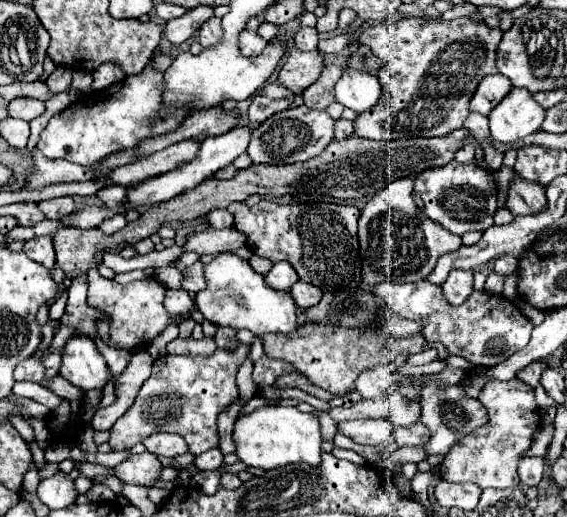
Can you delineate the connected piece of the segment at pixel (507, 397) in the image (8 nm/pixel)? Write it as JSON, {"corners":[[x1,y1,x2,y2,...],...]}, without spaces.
{"corners":[[518,379,508,383,488,381,478,401,488,409,490,423,478,427,456,443,440,463,440,477,450,483,472,481,480,489,518,487,518,463,532,445,532,435,540,427,540,411,534,401,534,389]]}

